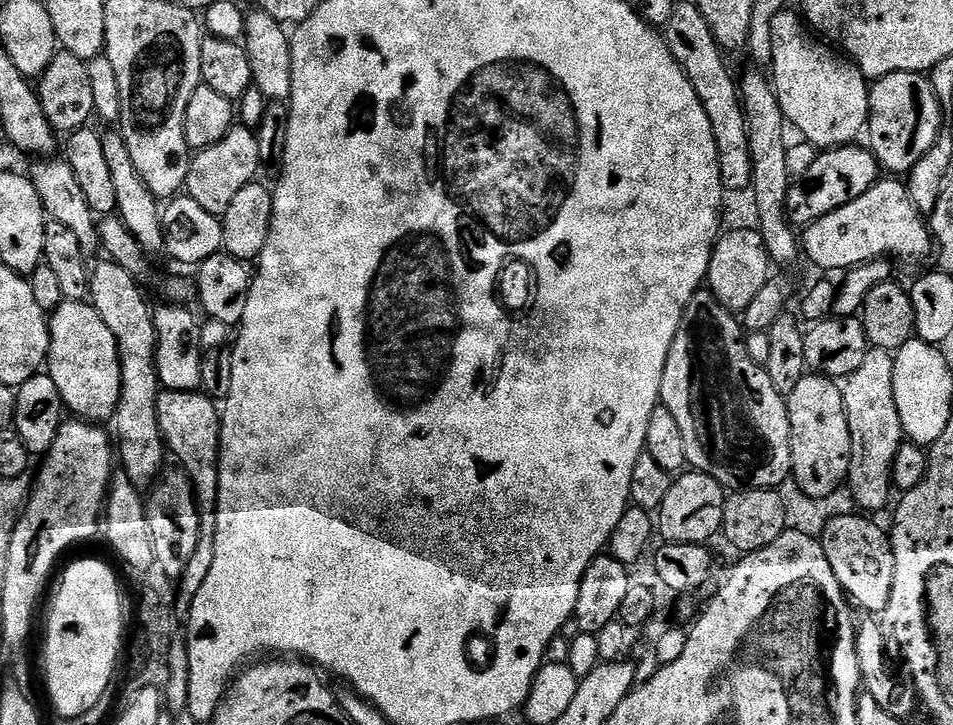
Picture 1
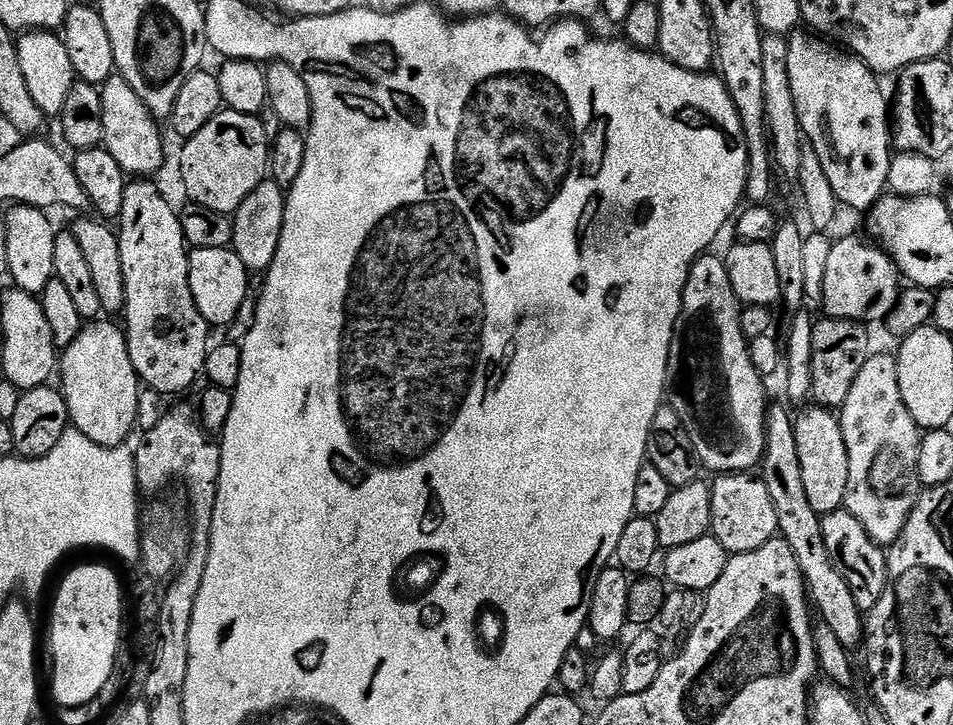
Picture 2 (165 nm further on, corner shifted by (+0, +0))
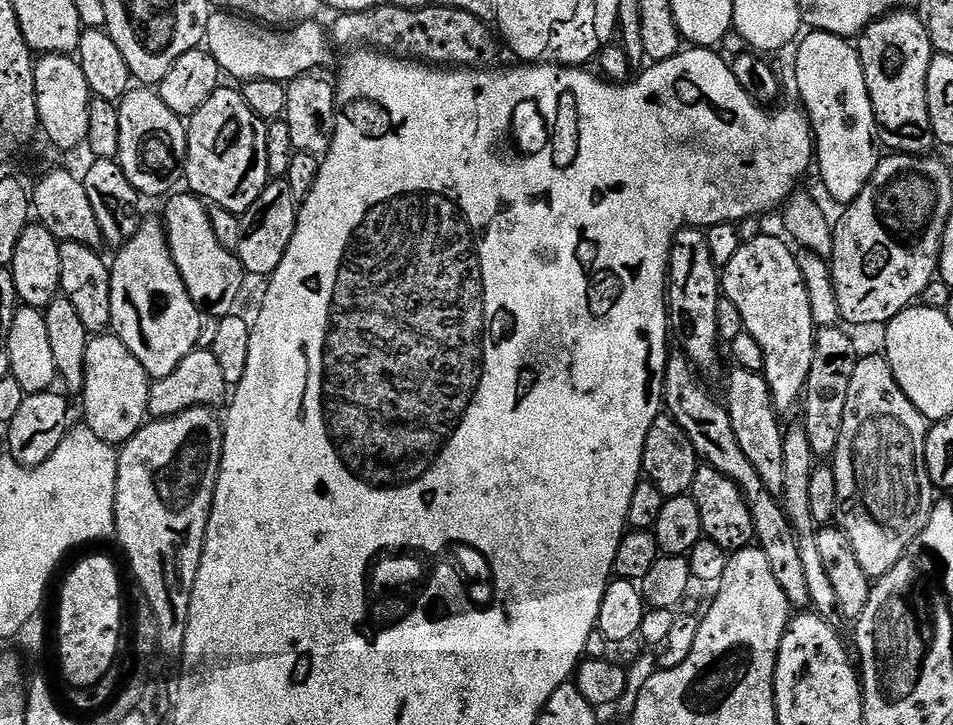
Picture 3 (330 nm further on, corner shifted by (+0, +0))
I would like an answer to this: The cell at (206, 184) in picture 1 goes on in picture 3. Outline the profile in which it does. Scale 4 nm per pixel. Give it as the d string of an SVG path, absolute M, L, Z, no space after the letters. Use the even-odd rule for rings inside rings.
M221 86L212 97L187 121L188 157L184 167L187 191L197 195L209 205L217 204L222 210L242 214L258 202L262 190L270 182L267 170L267 130L268 124L250 110L244 100L243 91L236 92L228 86Z

